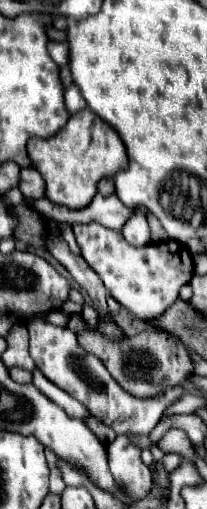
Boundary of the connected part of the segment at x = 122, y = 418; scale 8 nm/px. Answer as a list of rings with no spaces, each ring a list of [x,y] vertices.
[[[32,320],[26,328],[30,334],[30,356],[40,368],[40,372],[48,380],[52,380],[58,388],[62,388],[72,398],[82,402],[90,412],[90,416],[110,426],[116,434],[148,436],[162,418],[166,406],[182,396],[180,388],[174,388],[172,392],[160,396],[160,400],[134,400],[134,396],[128,396],[128,392],[124,392],[120,384],[108,374],[100,358],[80,348],[76,334],[70,328],[58,328],[44,320]]]

